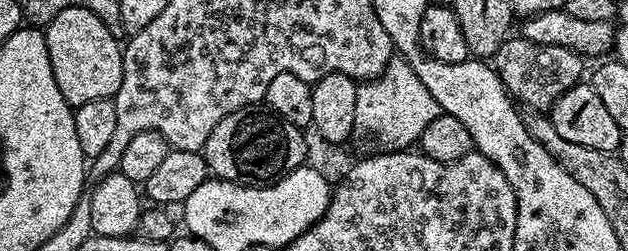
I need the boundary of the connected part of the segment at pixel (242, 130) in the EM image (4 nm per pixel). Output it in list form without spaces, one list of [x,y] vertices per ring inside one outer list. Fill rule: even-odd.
[[[248,108],[225,116],[225,120],[213,128],[201,153],[208,171],[216,179],[240,184],[270,184],[304,165],[307,146],[303,143],[303,134],[300,127],[277,117],[270,109]]]

